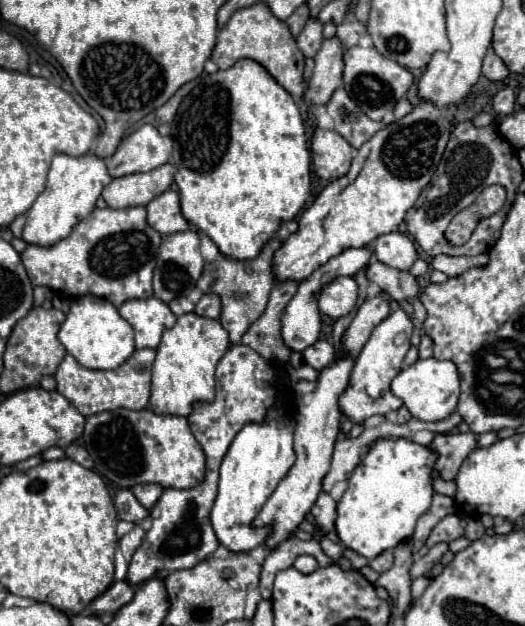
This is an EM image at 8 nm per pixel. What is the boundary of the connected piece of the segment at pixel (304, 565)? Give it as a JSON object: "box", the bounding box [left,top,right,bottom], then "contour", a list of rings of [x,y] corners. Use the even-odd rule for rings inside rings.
{"box":[293,554,319,574],"contour":[[[307,554],[299,556],[293,566],[295,566],[299,572],[303,572],[303,574],[309,574],[309,572],[313,572],[313,570],[319,568],[319,566],[317,566],[317,560],[315,560],[313,556],[307,556]]]}

